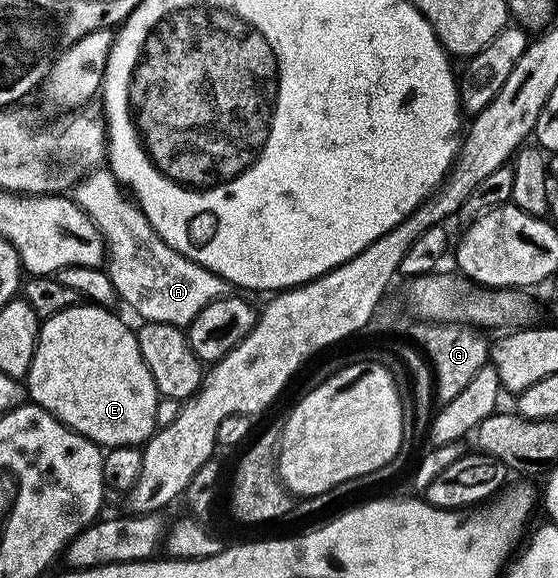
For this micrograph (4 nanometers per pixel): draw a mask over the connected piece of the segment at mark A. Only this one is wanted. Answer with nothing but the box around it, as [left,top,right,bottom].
[73,168,231,328]

